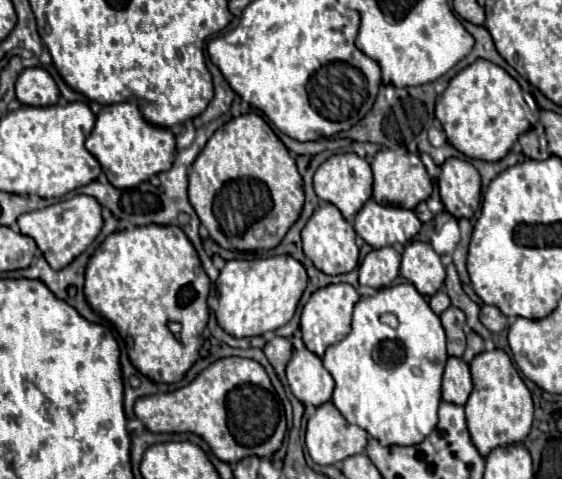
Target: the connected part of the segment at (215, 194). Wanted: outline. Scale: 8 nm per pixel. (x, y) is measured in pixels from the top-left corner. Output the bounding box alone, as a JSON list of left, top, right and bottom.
[188,114,304,252]

